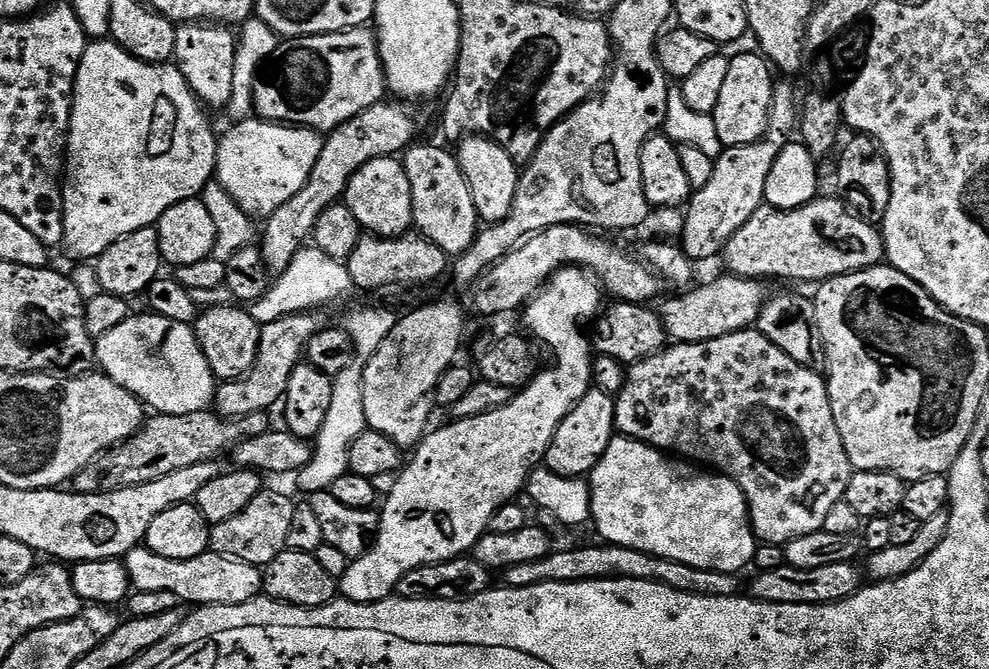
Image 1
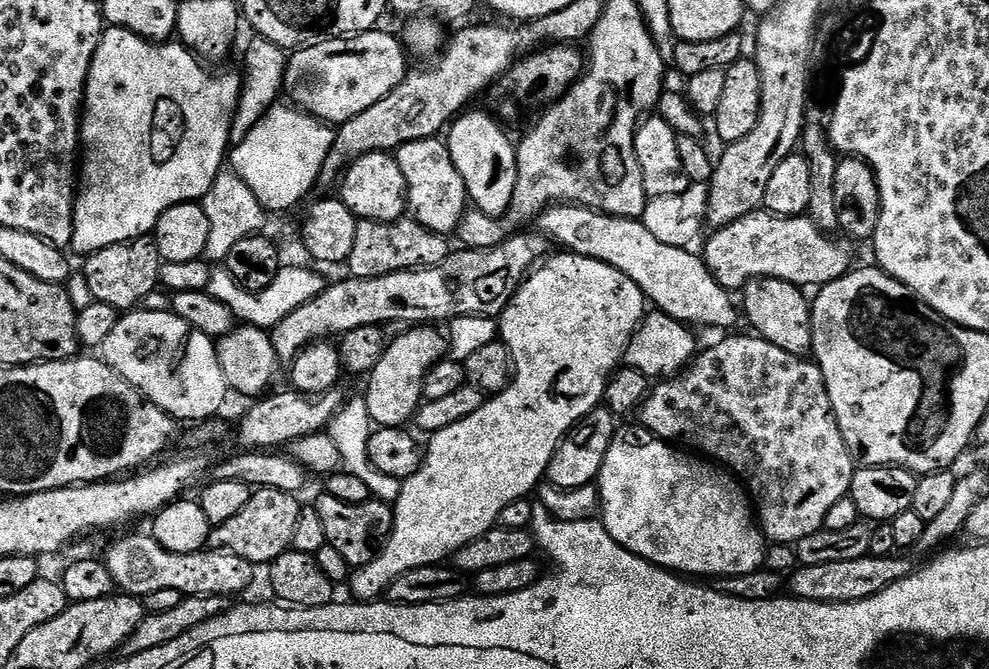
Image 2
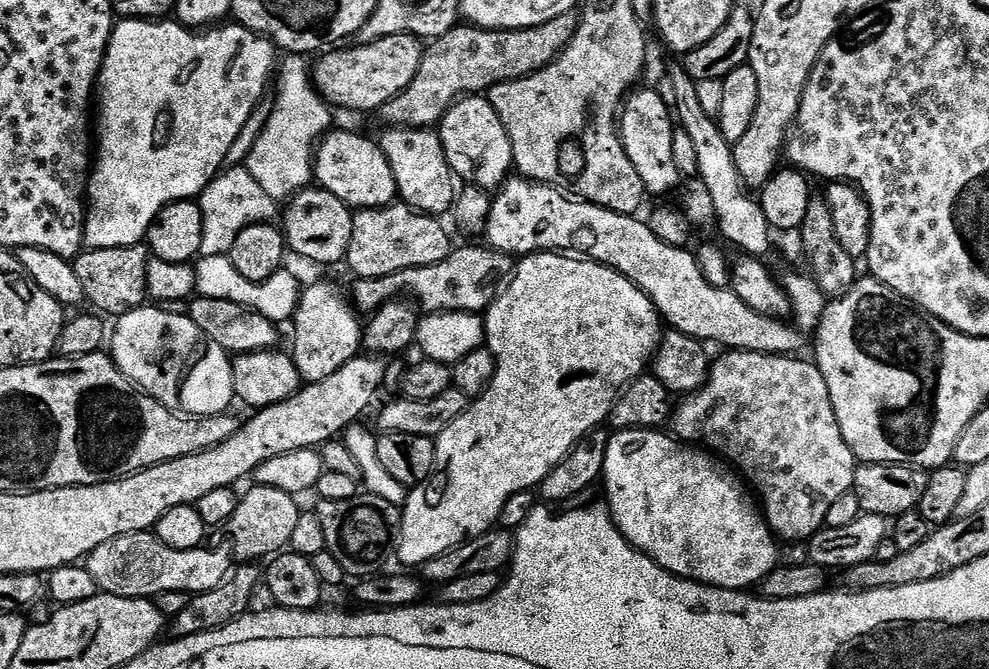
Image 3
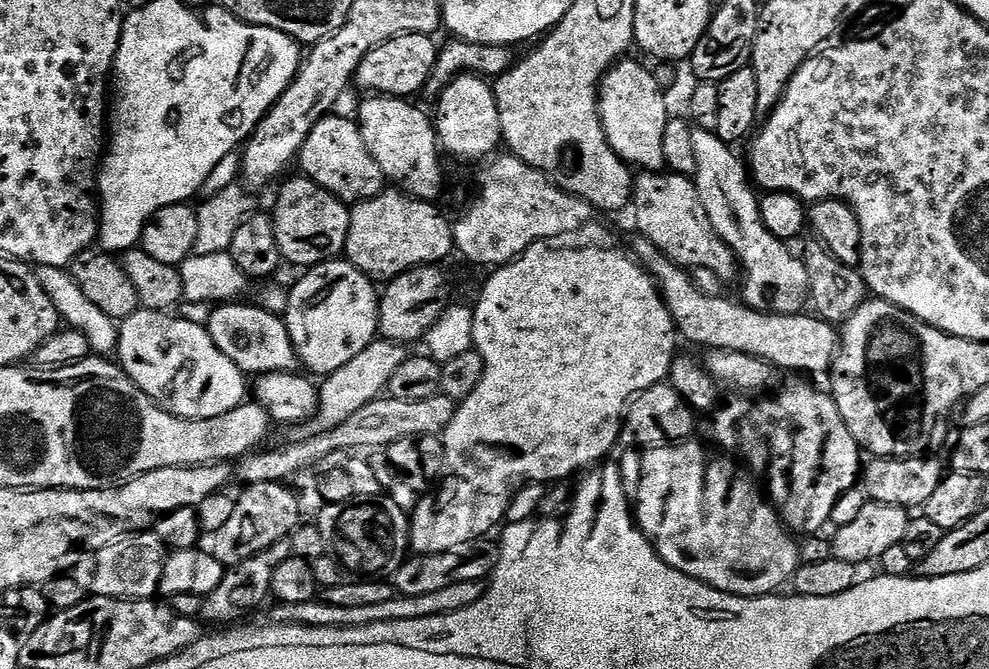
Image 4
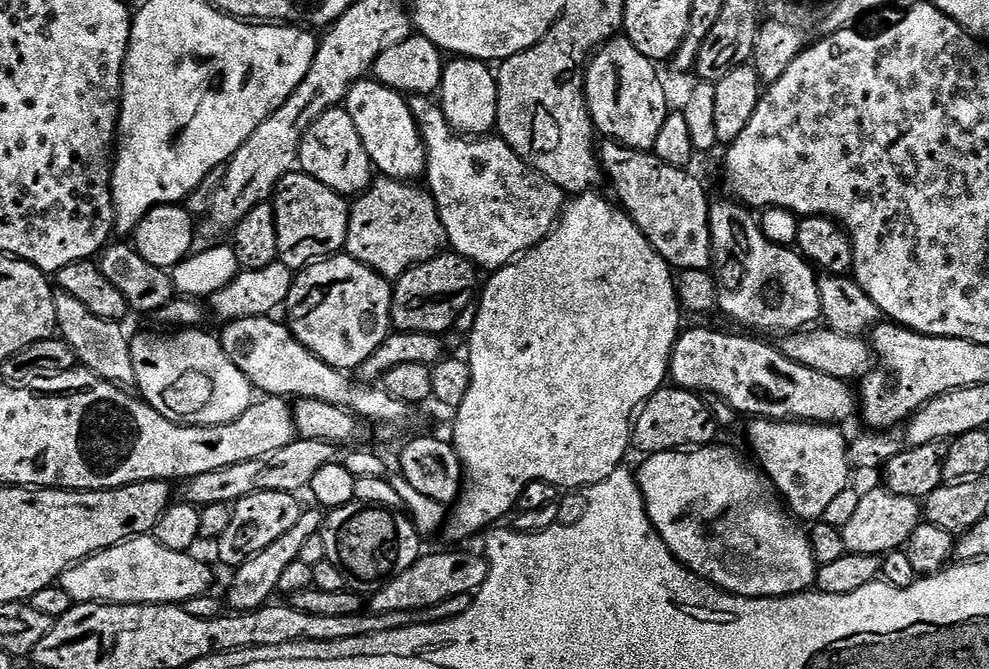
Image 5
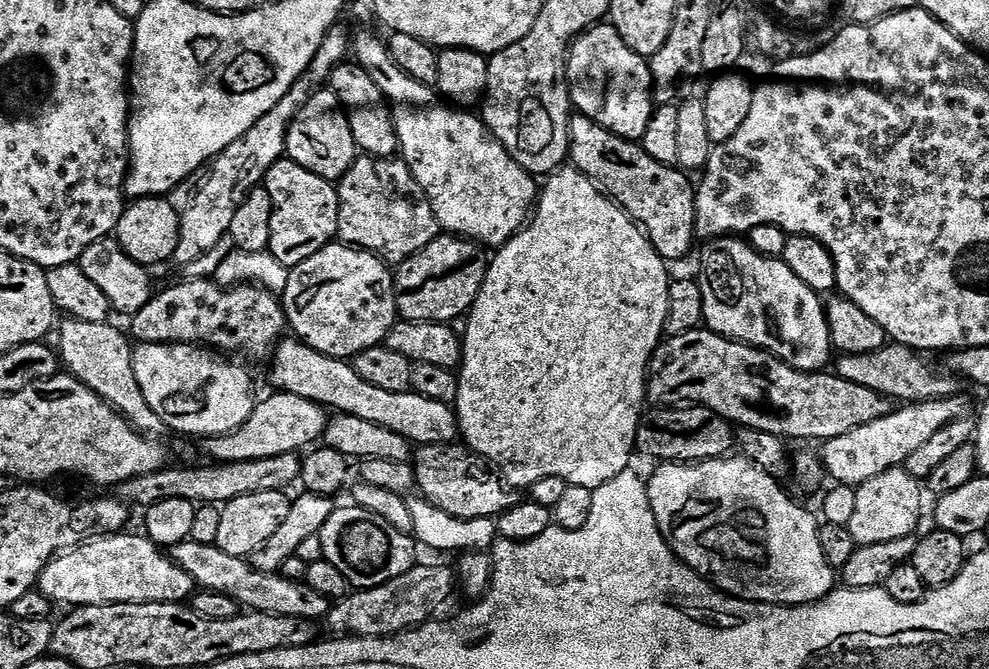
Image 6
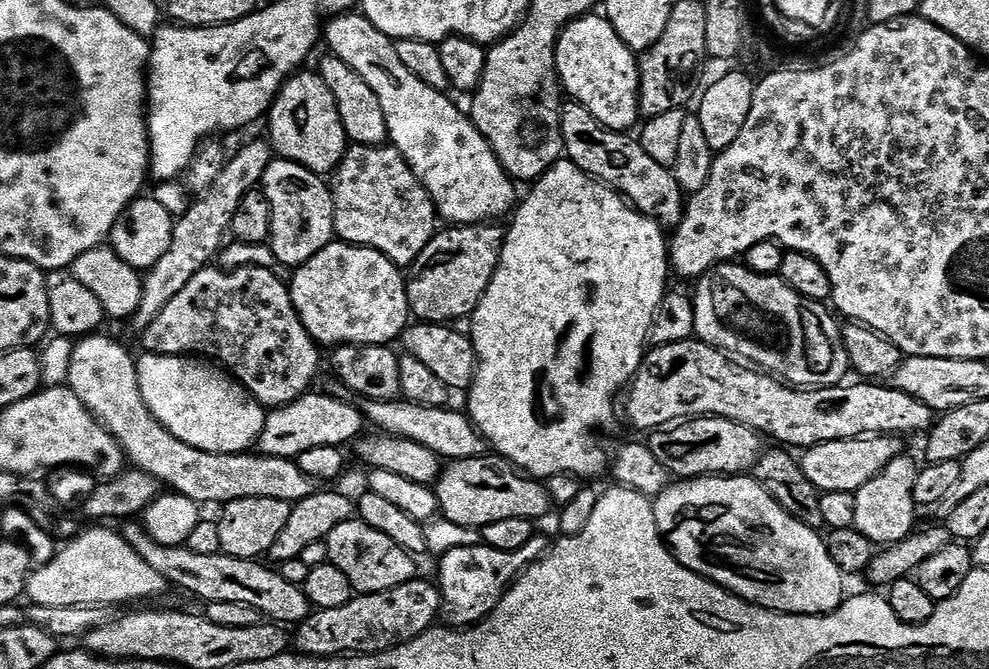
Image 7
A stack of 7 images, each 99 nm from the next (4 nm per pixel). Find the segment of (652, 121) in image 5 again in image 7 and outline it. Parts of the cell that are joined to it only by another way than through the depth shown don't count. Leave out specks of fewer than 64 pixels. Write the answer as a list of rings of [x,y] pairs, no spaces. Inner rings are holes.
[[[589,14],[564,27],[556,43],[556,75],[563,91],[568,91],[575,103],[586,106],[603,128],[628,134],[641,123],[638,56],[618,38],[618,30],[607,16]]]

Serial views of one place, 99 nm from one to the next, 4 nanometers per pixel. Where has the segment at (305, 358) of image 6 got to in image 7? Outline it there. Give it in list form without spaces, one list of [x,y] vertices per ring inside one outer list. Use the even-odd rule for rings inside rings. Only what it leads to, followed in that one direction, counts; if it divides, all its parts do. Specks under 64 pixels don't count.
[[[369,400],[363,405],[365,419],[378,427],[387,435],[405,437],[416,441],[444,460],[465,460],[468,457],[483,456],[489,451],[490,445],[476,428],[471,419],[463,412],[454,408],[424,407],[409,404],[407,400]]]

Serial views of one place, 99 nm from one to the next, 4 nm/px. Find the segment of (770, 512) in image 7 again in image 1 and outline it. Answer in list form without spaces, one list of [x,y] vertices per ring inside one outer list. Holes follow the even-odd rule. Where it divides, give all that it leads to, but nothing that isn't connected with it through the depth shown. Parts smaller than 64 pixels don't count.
[[[616,434],[609,442],[607,450],[602,454],[596,467],[590,473],[590,487],[592,490],[592,519],[591,523],[596,524],[600,531],[601,541],[626,546],[634,550],[649,552],[655,556],[661,556],[674,562],[686,562],[686,566],[698,566],[702,570],[718,570],[719,572],[743,573],[743,568],[753,563],[756,558],[758,541],[756,533],[752,530],[752,519],[748,516],[748,499],[744,497],[744,492],[729,476],[717,474],[712,470],[701,470],[695,463],[685,462],[680,458],[673,458],[665,454],[659,448],[651,448],[648,444],[643,444],[640,440],[634,440],[631,436]]]

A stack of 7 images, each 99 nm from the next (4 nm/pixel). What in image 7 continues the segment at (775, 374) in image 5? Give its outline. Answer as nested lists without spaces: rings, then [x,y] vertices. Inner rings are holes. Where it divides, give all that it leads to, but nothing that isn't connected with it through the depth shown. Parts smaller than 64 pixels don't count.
[[[699,338],[683,340],[677,344],[662,344],[653,347],[645,355],[635,378],[626,389],[628,401],[622,408],[628,411],[628,420],[636,428],[655,430],[671,426],[679,421],[697,416],[725,416],[739,424],[750,426],[765,437],[773,436],[775,443],[789,449],[807,450],[831,440],[845,440],[859,436],[899,436],[907,437],[907,432],[927,433],[934,423],[934,414],[918,398],[902,394],[902,390],[885,386],[880,382],[845,383],[835,388],[814,388],[801,390],[763,371],[753,370],[737,362],[729,353],[711,348]]]

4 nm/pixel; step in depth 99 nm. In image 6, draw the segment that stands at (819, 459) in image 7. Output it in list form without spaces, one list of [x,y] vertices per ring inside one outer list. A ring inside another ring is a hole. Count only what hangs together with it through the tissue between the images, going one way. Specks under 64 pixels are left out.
[[[958,395],[945,400],[904,404],[882,418],[874,418],[874,422],[866,422],[866,426],[858,426],[858,430],[850,430],[847,434],[838,434],[838,438],[823,441],[825,473],[831,479],[833,476],[836,484],[859,486],[870,482],[870,478],[878,478],[878,474],[886,474],[886,470],[903,466],[910,454],[915,454],[933,434],[938,434],[938,430],[969,415],[964,399],[963,395]]]

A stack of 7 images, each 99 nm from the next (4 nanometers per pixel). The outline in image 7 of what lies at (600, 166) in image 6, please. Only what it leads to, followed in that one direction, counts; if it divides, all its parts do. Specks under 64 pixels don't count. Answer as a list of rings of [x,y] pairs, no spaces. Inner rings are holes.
[[[568,102],[560,109],[560,129],[564,139],[564,152],[574,166],[578,166],[587,176],[608,185],[620,193],[632,207],[665,230],[675,230],[684,218],[686,193],[676,181],[675,171],[666,166],[658,166],[646,150],[642,150],[639,139],[623,132],[611,132],[586,110],[586,106]]]

